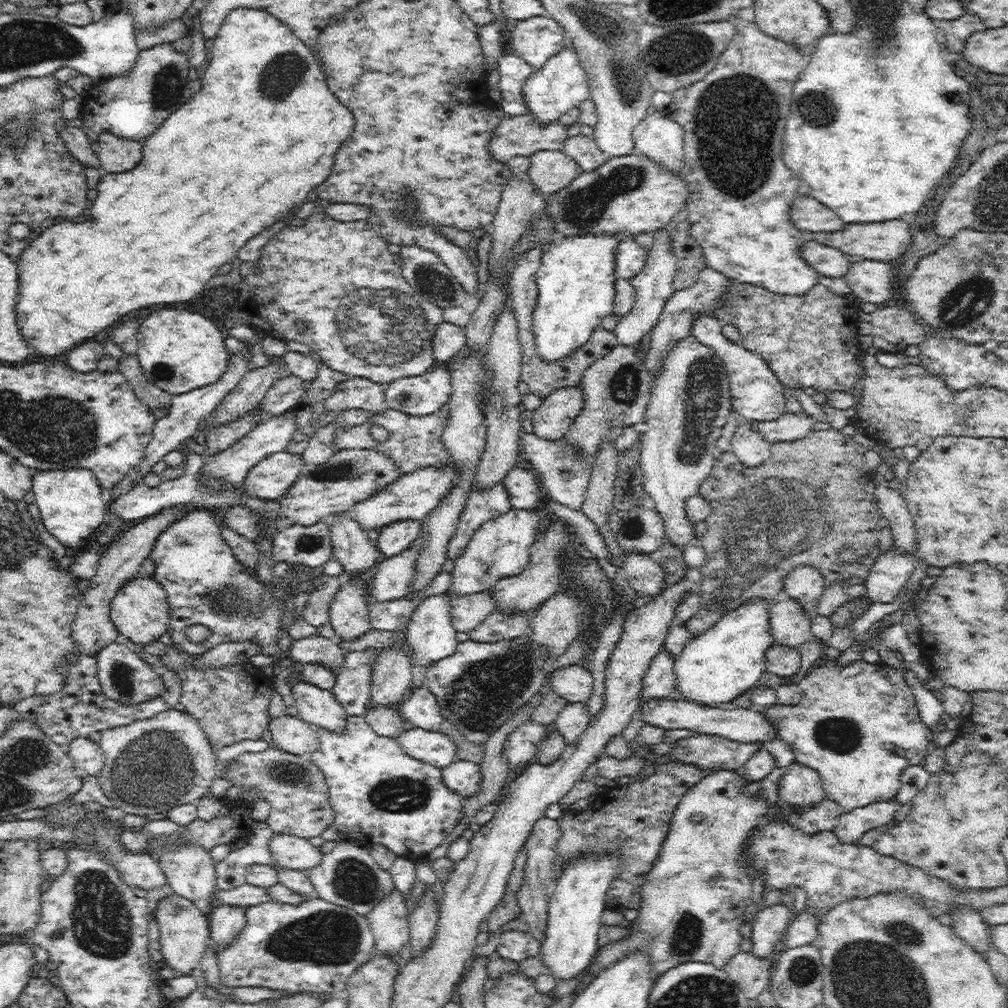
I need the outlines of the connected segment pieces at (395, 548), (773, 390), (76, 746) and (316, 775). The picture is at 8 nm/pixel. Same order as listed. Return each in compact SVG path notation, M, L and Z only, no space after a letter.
M396 520L393 524L382 527L375 541L382 557L390 558L410 548L421 536L421 524L422 522L414 520Z
M702 313L695 315L690 332L698 342L713 348L723 360L729 377L732 409L739 418L743 417L750 421L770 421L787 412L784 386L778 381L762 355L746 350L741 343L726 338L722 332L722 323L711 315Z
M88 737L72 740L66 749L75 767L86 775L95 776L104 767L105 753L102 751L100 743L96 744Z
M268 748L264 752L242 752L230 762L225 772L233 787L244 791L254 789L262 801L268 801L272 810L265 820L272 832L293 834L297 838L321 835L334 822L334 811L329 802L329 787L324 773L314 765L308 755L294 755L281 749Z

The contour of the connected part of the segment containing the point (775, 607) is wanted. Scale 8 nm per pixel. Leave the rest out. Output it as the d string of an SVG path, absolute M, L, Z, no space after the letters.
M793 598L772 604L769 617L769 633L776 643L798 647L813 636L810 631L812 617Z

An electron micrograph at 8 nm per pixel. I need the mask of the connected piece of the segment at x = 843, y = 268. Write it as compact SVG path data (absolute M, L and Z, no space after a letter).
M814 239L811 242L803 242L800 253L804 261L819 275L829 278L844 278L855 261L840 250L819 244Z

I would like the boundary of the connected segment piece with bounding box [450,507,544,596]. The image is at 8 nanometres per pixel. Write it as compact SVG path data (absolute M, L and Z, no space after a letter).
M540 507L535 509L510 509L508 512L501 514L500 517L486 522L480 529L474 532L472 540L466 545L466 550L456 559L452 573L452 584L450 594L466 596L485 589L491 589L501 578L514 576L524 570L529 563L532 542L536 535L542 529L544 522L544 513Z

